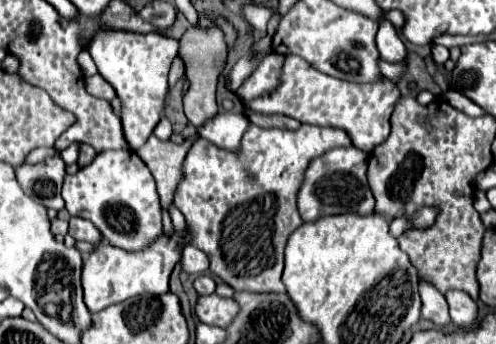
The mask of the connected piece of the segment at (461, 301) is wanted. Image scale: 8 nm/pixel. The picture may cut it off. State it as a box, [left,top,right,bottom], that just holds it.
[445,289,477,327]

